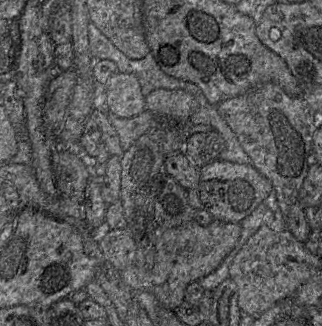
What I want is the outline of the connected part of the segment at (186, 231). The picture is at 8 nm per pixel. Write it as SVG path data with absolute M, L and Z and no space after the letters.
M216 219L208 225L202 225L195 220L165 229L159 225L157 254L153 268L146 270L132 265L120 271L122 280L134 291L144 290L153 294L162 307L175 310L185 300L188 285L216 270L235 247L240 234L240 223Z

